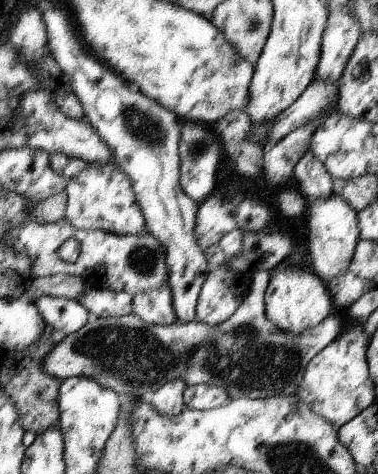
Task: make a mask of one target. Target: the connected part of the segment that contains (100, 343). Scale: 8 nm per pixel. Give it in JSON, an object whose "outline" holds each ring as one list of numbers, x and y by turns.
{"outline":[[254,272,252,279,246,281,245,300,235,310,235,314,222,325,209,326,197,321,175,322,169,326,147,324,133,312,123,317,92,318,77,332,61,337,61,341,53,346,53,350,43,358,43,370,55,378,65,380,69,377,87,377,104,387,116,391,120,396,136,396,148,398,167,382,183,380,186,386,206,383,225,389,229,400,239,398,264,399,277,396,295,396,295,390,305,374,305,367,310,359,333,342,342,330,342,322,330,315,315,328,293,334,287,330,279,330,266,317,266,291,271,275,268,272]]}

